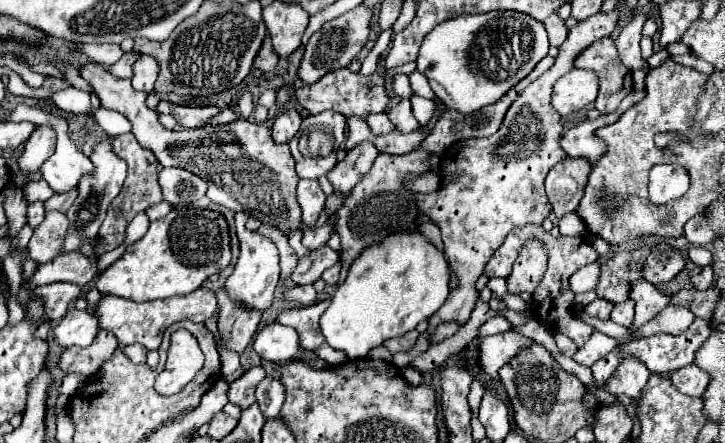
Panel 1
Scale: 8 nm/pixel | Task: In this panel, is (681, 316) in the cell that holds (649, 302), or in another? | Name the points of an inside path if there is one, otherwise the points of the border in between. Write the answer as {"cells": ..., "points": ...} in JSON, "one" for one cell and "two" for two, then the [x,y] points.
{"cells":"two","points":[[635,330],[639,326],[644,326],[647,322],[650,322],[655,316],[658,316],[659,312],[664,310],[670,303]]}

